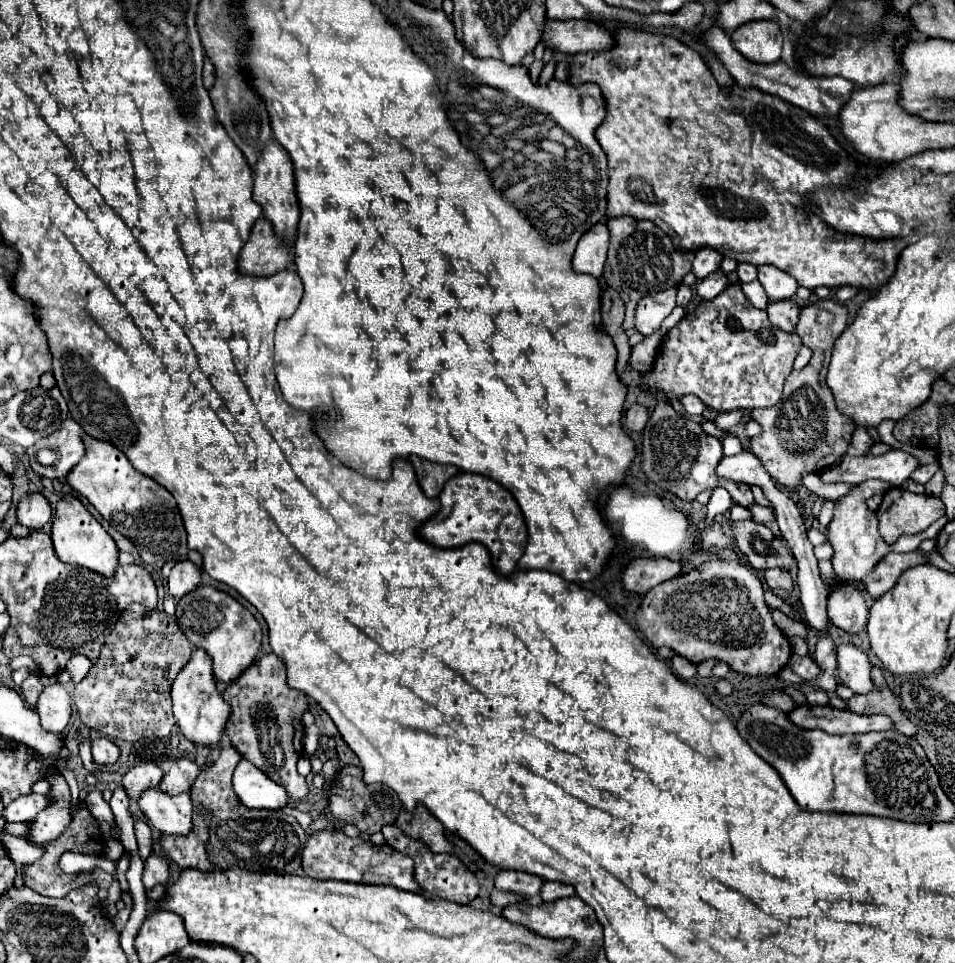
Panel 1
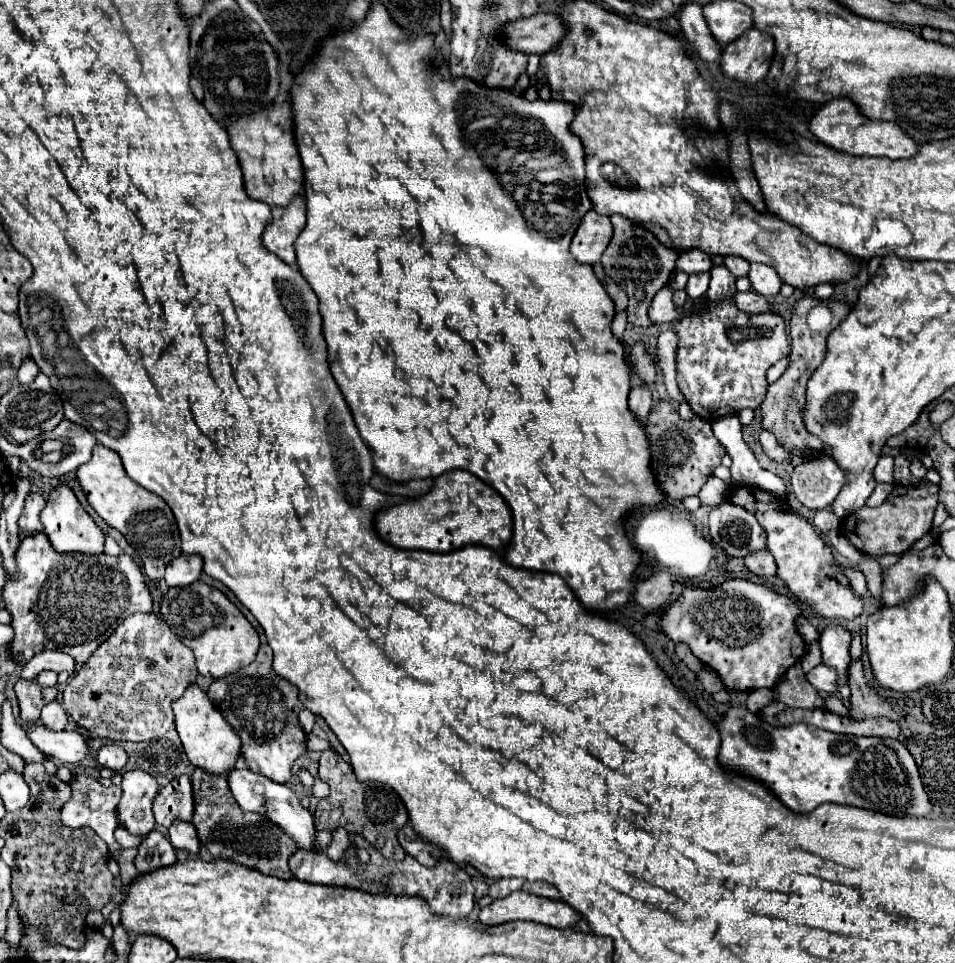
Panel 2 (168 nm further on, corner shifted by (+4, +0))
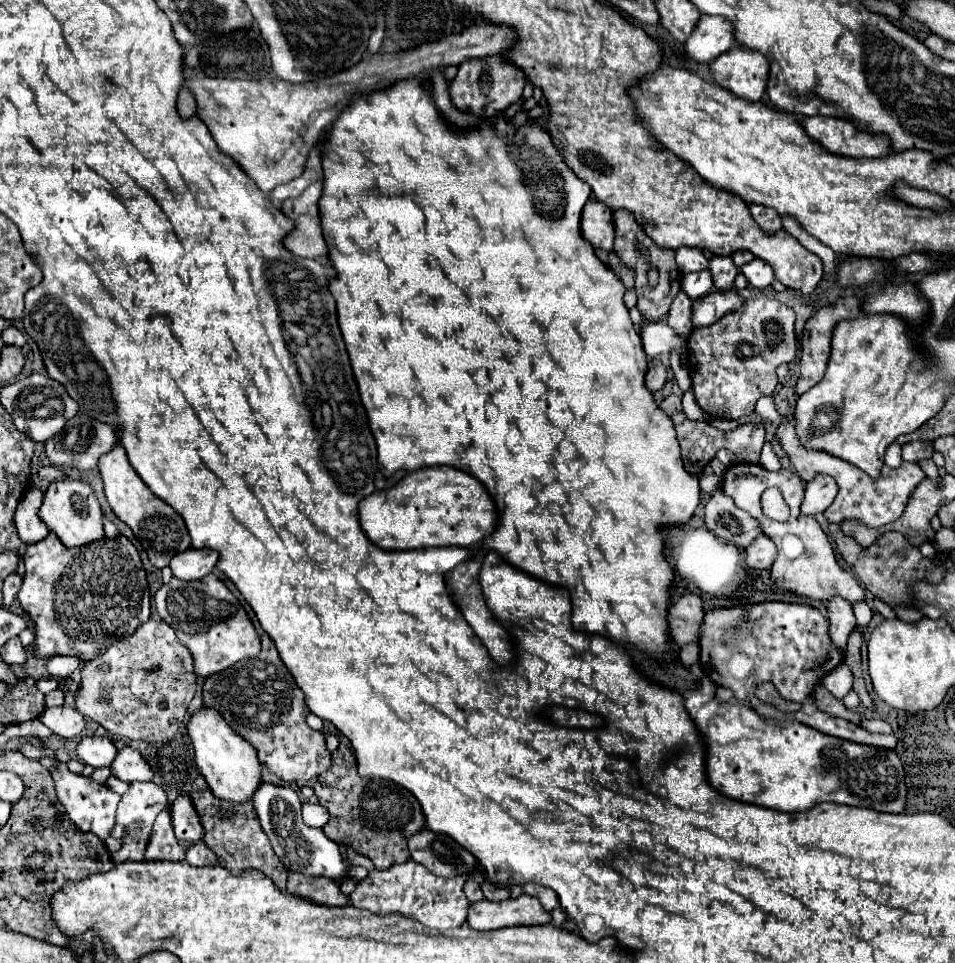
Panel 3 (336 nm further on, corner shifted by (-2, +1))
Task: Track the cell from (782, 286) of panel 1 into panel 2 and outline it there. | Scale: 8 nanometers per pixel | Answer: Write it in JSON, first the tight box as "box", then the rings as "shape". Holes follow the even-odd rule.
{"box":[748,264,782,298],"shape":[[[750,264],[748,278],[750,278],[750,282],[752,282],[754,292],[758,292],[758,294],[762,294],[762,296],[766,296],[766,298],[780,294],[782,280],[780,280],[780,276],[774,272],[774,268],[770,268],[770,266],[766,266],[766,264]]]}

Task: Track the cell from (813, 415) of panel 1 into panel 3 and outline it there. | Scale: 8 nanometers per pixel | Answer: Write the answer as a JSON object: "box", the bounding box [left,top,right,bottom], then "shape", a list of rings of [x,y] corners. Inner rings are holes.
{"box":[796,297,860,393],"shape":[[[846,297],[840,299],[838,303],[834,303],[834,307],[822,307],[812,319],[806,321],[804,327],[804,335],[802,335],[802,355],[800,355],[800,379],[796,385],[796,393],[804,393],[810,387],[814,387],[826,373],[826,363],[830,357],[830,339],[832,339],[832,331],[836,327],[836,323],[840,321],[850,321],[856,319],[860,315],[860,299],[858,297]]]}

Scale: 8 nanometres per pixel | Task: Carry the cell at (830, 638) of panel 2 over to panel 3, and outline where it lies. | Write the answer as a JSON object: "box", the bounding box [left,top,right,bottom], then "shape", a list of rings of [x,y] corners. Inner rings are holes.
{"box":[826,595,856,653],"shape":[[[834,595],[826,603],[826,611],[828,611],[828,621],[830,621],[830,637],[832,637],[834,645],[840,647],[844,653],[846,651],[846,639],[848,639],[850,631],[856,627],[852,605],[846,599]]]}

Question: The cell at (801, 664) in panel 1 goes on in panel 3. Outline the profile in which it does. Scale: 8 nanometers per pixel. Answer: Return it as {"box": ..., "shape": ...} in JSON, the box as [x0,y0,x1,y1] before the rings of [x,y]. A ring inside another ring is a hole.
{"box":[822,663,852,699],"shape":[[[842,663],[836,671],[828,673],[826,679],[822,679],[822,685],[824,685],[836,699],[844,699],[844,695],[852,689],[852,671],[848,669],[846,663]]]}

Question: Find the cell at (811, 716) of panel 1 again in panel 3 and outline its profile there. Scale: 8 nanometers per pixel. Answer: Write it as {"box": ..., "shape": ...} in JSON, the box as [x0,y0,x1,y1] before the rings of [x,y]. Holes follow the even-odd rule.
{"box":[700,601,894,749],"shape":[[[772,601],[760,605],[742,605],[732,609],[708,611],[700,631],[700,665],[716,685],[732,689],[738,701],[748,703],[762,717],[784,715],[786,719],[804,723],[816,731],[822,731],[824,735],[832,735],[860,745],[894,749],[894,735],[868,733],[858,725],[852,725],[844,719],[836,719],[818,709],[810,689],[814,689],[824,679],[824,673],[830,673],[844,661],[842,651],[830,639],[828,627],[828,619],[816,607],[796,603]],[[764,681],[774,683],[784,699],[802,703],[802,709],[794,715],[780,713],[772,705],[766,705],[760,699],[756,699],[756,683]]]}

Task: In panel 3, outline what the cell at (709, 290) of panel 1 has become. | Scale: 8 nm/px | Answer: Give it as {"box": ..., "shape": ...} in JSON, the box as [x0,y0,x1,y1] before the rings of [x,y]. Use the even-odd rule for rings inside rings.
{"box":[682,271,712,299],"shape":[[[710,271],[700,273],[688,273],[682,277],[682,291],[692,299],[700,299],[712,291],[712,275]]]}

